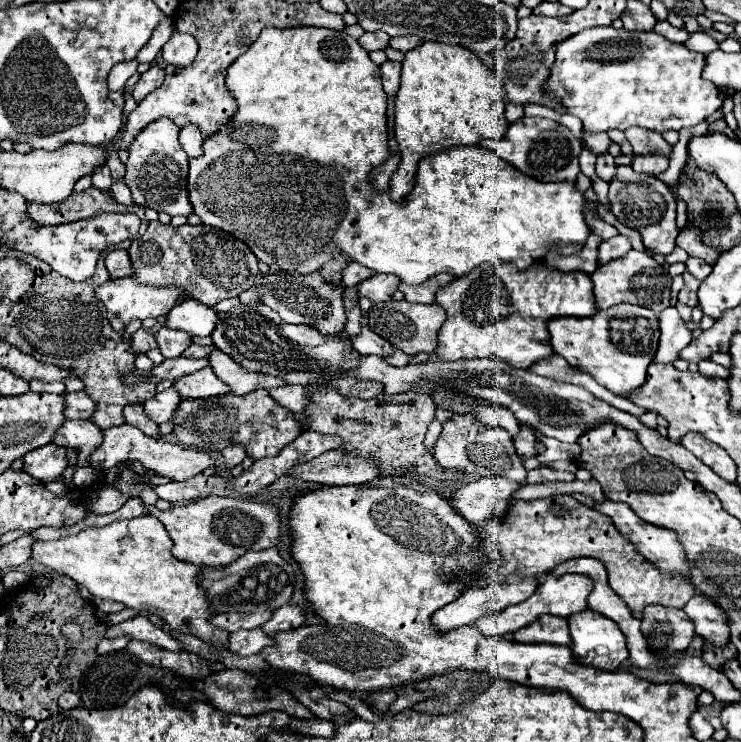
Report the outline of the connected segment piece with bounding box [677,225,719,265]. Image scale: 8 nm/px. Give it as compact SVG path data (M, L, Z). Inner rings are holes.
M691 225L685 227L685 229L679 233L677 245L679 245L681 249L685 249L691 257L699 257L699 259L707 261L709 265L713 265L713 263L717 261L717 257L719 257L719 251L715 251L713 247L707 247L707 245L701 241L699 231L697 231L695 227L691 227Z

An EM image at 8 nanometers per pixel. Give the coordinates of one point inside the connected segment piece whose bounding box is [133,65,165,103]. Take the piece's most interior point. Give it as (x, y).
(149, 81)

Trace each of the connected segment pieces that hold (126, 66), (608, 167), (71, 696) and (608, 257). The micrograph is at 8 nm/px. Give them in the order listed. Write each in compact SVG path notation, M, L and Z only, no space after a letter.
M136 59L115 65L107 78L109 91L123 89L127 80L137 71L137 67L138 62Z
M603 153L603 155L597 155L597 163L595 163L595 171L601 179L605 179L607 183L613 179L613 173L615 173L615 161L609 153Z
M63 693L59 697L59 707L61 709L73 709L73 707L79 707L81 705L81 699L79 699L79 693Z
M617 235L617 237L611 237L609 241L603 241L599 247L599 265L605 265L613 259L623 257L629 249L631 249L631 243L623 235Z

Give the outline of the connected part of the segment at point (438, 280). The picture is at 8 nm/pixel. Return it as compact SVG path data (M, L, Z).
M439 273L431 279L427 279L425 283L421 285L407 285L407 283L401 283L399 285L399 291L405 295L405 301L411 301L411 303L435 303L435 293L445 287L447 283L451 283L455 277L449 275L449 273Z

